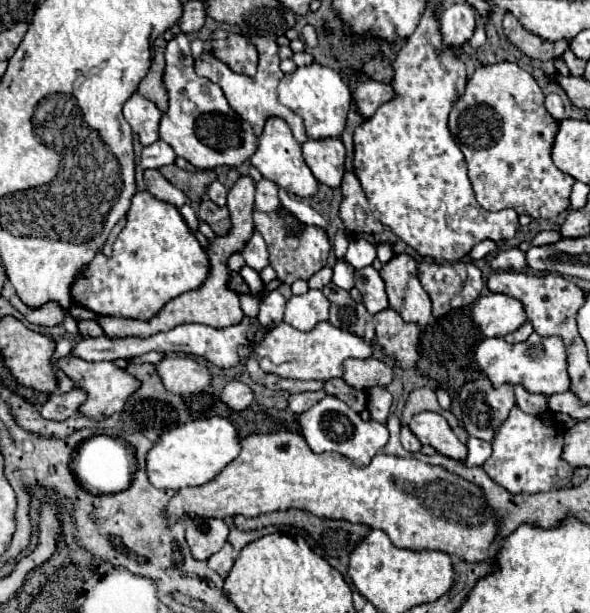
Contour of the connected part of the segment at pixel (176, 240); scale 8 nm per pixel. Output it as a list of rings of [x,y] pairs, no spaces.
[[[141,191],[131,201],[127,225],[123,227],[123,231],[117,235],[117,239],[113,243],[113,255],[105,257],[99,251],[77,273],[77,277],[71,285],[71,297],[77,305],[93,311],[95,315],[111,315],[111,317],[149,321],[173,297],[200,287],[209,273],[209,268],[209,257],[207,257],[205,249],[199,245],[199,241],[195,239],[193,231],[187,227],[185,219],[177,211],[177,207],[155,199],[147,191]]]

